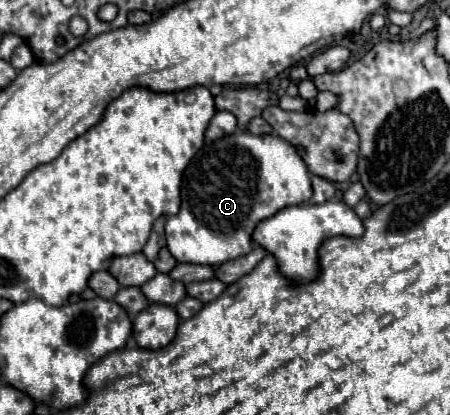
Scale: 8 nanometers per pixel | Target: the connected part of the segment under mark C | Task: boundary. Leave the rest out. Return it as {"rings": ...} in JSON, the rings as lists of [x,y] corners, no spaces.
{"rings":[[[235,131],[213,143],[205,143],[203,149],[191,159],[185,169],[181,185],[181,209],[177,215],[167,217],[165,237],[171,255],[179,263],[211,265],[237,259],[253,249],[253,229],[259,221],[275,215],[283,207],[307,203],[313,195],[311,173],[299,155],[299,151],[277,135],[253,135],[249,131]]]}

